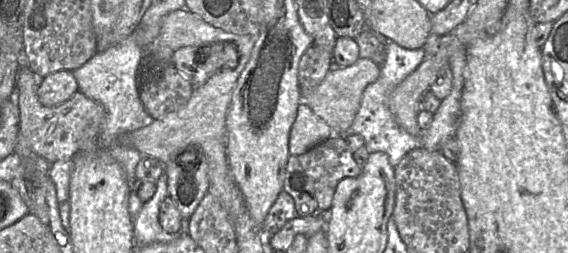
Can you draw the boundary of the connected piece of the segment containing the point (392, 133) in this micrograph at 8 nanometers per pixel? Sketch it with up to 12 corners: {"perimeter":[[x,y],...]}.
{"perimeter":[[386,41],[379,77],[365,88],[346,134],[395,167],[420,146],[398,124],[393,90],[426,58]]}

